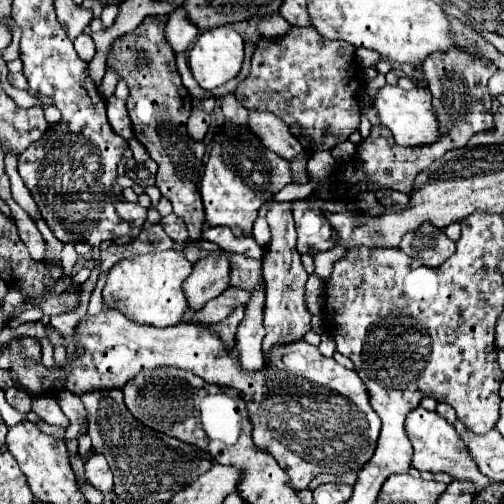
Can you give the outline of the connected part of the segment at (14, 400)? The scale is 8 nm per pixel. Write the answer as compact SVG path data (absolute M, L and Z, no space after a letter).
M8 388L6 390L6 402L16 408L18 412L22 414L28 414L30 412L30 406L32 406L32 398L28 392L24 390L18 390L18 388Z

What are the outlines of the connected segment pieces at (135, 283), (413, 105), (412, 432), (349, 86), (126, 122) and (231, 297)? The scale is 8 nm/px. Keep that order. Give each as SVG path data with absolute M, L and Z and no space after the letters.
M166 250L166 252L156 252L156 254L140 254L132 260L120 260L118 264L114 264L114 268L110 268L102 296L108 308L120 310L128 320L136 324L158 326L158 328L172 326L172 324L178 324L182 320L182 314L188 310L188 300L182 292L182 282L190 276L190 272L192 272L192 264L186 260L186 256L182 256L182 252Z
M386 84L378 92L374 106L378 110L380 122L392 130L396 144L400 144L400 146L426 146L426 144L434 144L440 140L440 128L438 128L438 120L434 116L430 90L426 90L426 88L402 90L400 86Z
M418 406L418 408L414 408L414 412L410 412L406 416L404 428L406 428L406 434L408 434L408 438L412 442L412 450L414 450L412 466L418 468L420 472L424 472L424 470L434 472L434 474L436 472L446 472L446 474L450 474L456 480L470 480L470 482L474 482L478 492L492 482L490 478L486 478L484 474L478 472L474 460L470 458L470 454L462 446L462 440L460 440L458 432L454 430L454 426L448 424L436 412L428 412L422 406Z
M292 26L280 38L262 38L252 54L250 74L238 84L236 98L246 110L266 110L276 114L282 122L288 124L290 132L304 146L308 154L332 150L336 144L348 140L352 132L360 128L360 104L358 88L354 80L358 78L358 66L354 56L354 46L338 40L322 40L322 36L312 28Z
M110 96L106 100L106 104L108 104L108 120L110 120L110 126L114 128L114 132L118 132L122 138L130 140L134 134L132 134L132 124L130 124L130 116L126 112L124 100Z
M228 288L224 290L218 298L210 300L200 312L192 314L192 318L196 322L204 322L204 324L214 324L218 320L224 320L230 310L234 310L234 304L246 304L248 302L248 292L246 290L238 290L238 288Z

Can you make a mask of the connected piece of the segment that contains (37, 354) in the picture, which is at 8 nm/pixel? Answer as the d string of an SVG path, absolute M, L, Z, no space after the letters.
M22 338L22 352L26 352L28 360L40 360L42 358L42 346L36 338Z

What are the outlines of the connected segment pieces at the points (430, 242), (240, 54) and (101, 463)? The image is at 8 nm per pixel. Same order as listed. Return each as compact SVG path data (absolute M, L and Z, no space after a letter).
M424 224L418 232L408 232L402 238L400 250L410 258L420 260L424 266L440 266L454 254L456 244L432 224Z
M218 26L218 28L204 32L196 40L194 48L188 52L188 64L190 64L192 76L208 92L218 88L220 84L236 78L240 74L242 62L244 62L244 40L236 30L232 30L228 26Z
M92 454L86 460L86 478L98 490L112 490L112 472L102 454Z

